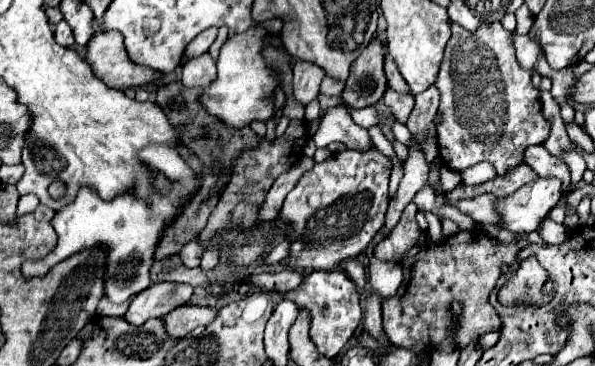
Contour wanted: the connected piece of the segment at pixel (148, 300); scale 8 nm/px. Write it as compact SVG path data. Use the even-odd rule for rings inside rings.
M160 282L152 284L144 292L140 292L126 310L124 318L140 326L150 318L164 318L164 314L172 312L174 308L180 308L190 302L192 286L188 284L174 284L174 282Z

